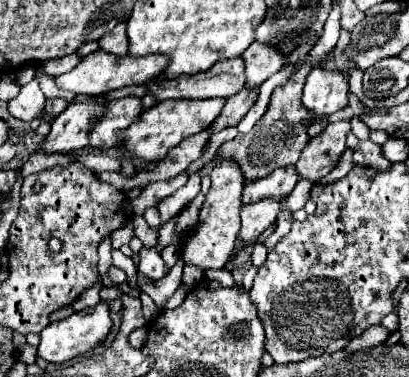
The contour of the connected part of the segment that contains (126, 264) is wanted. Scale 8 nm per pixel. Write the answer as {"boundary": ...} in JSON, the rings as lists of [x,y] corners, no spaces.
{"boundary":[[[113,250],[113,252],[111,252],[111,256],[113,256],[113,266],[121,268],[121,270],[127,274],[129,285],[133,288],[138,288],[137,268],[135,268],[133,260],[131,260],[129,256],[125,256],[121,250]]]}

